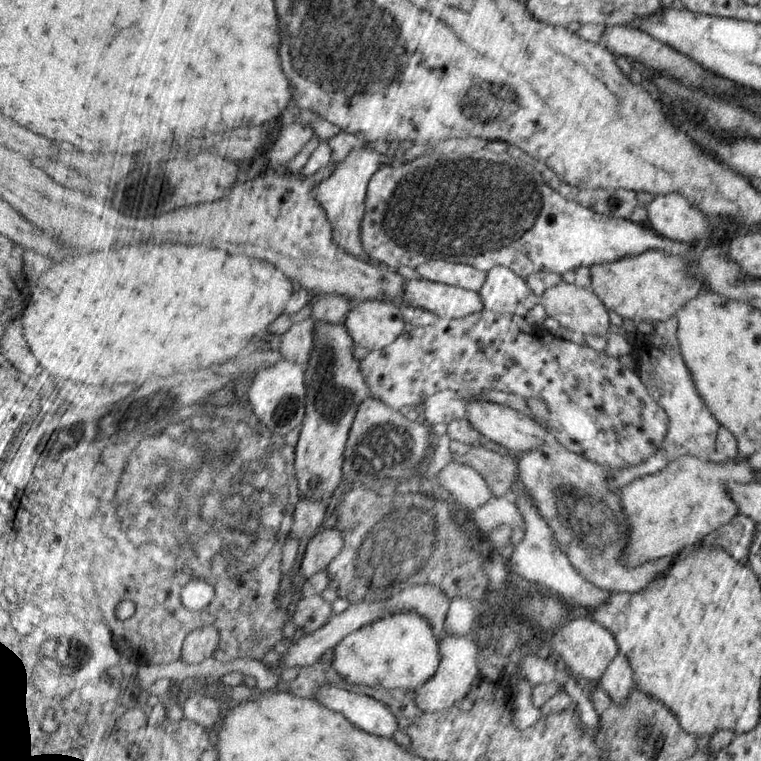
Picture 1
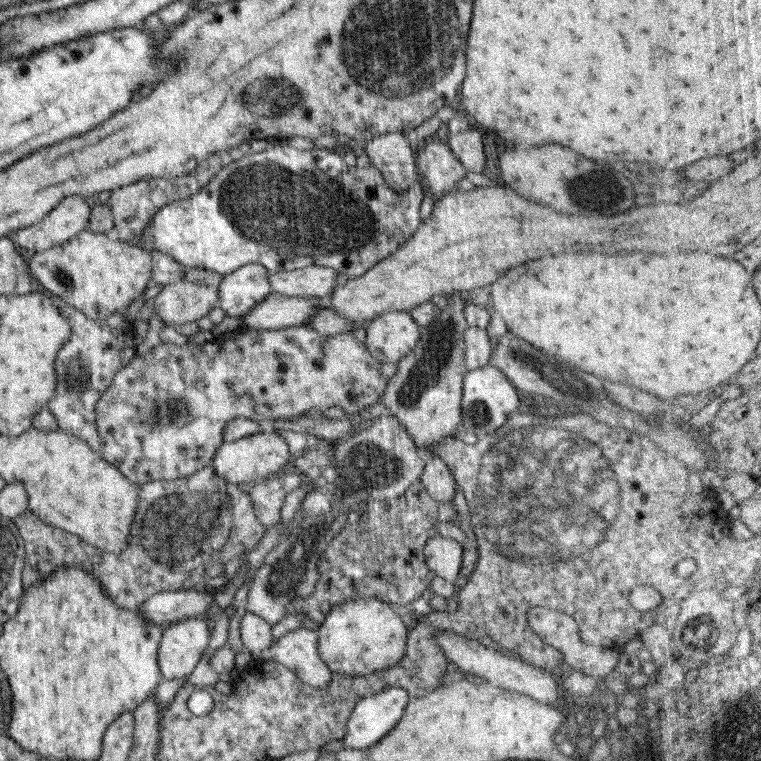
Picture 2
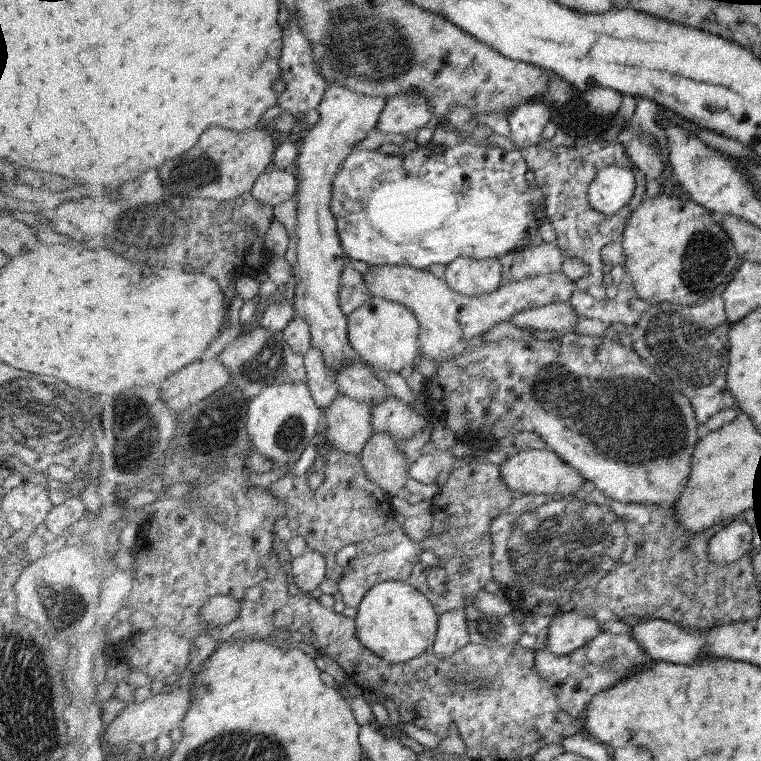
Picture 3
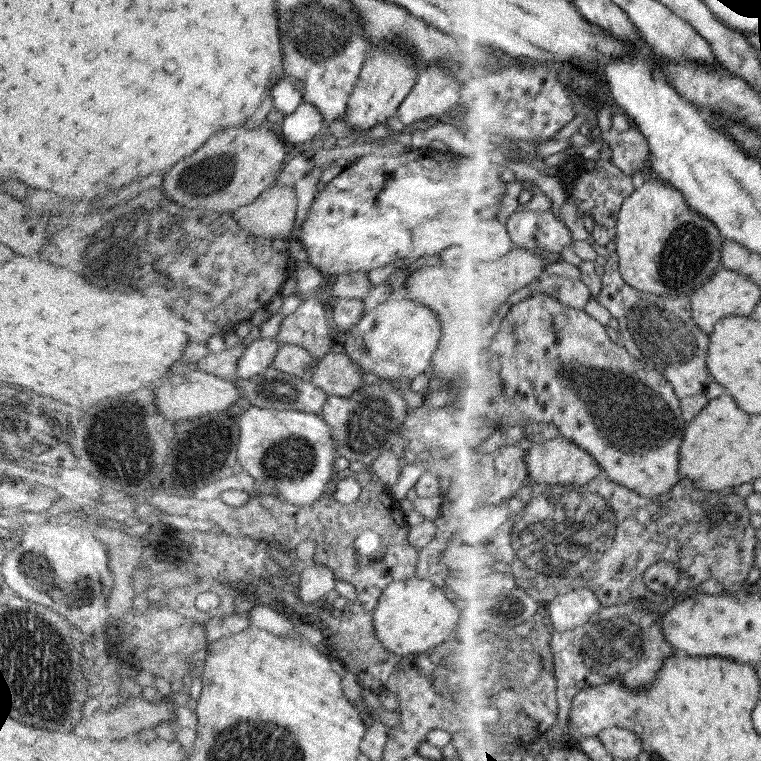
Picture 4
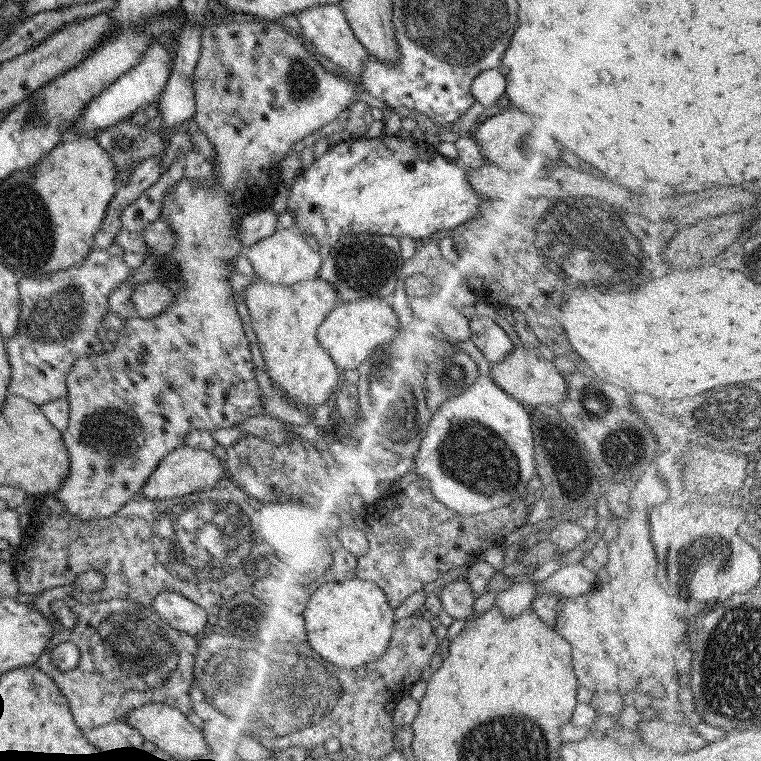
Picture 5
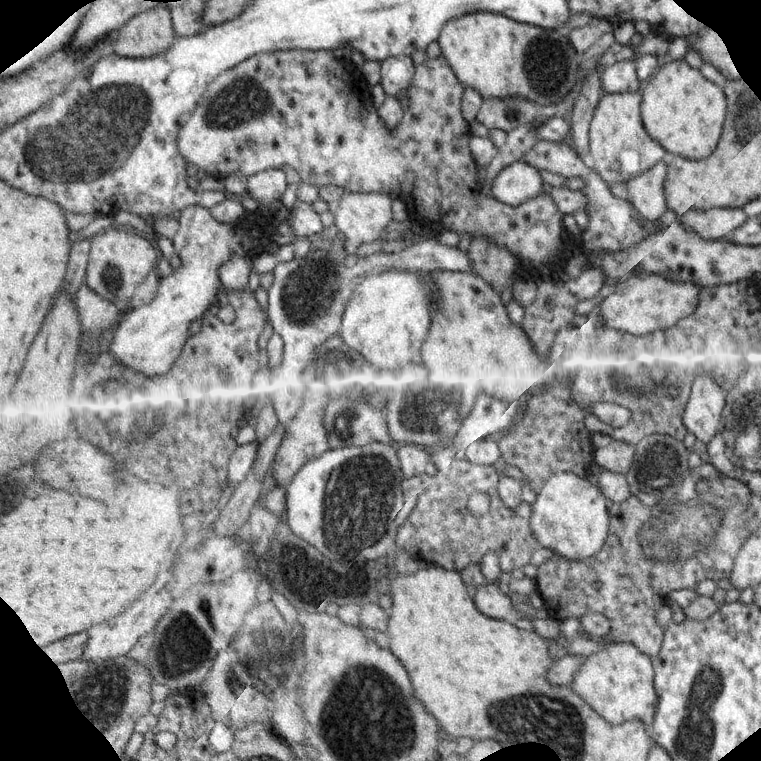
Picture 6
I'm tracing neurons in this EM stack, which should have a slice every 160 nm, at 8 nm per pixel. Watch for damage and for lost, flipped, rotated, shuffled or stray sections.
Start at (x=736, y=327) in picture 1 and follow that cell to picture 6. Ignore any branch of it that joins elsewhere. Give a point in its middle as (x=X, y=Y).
(x=685, y=113)

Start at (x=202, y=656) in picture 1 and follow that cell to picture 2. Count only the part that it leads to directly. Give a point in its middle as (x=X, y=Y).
(x=560, y=631)

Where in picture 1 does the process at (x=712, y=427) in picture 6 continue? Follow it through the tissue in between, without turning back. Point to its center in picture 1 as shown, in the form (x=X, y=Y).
(x=586, y=646)

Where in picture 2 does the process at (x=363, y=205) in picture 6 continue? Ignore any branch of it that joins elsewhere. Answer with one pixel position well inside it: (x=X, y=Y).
(x=316, y=282)

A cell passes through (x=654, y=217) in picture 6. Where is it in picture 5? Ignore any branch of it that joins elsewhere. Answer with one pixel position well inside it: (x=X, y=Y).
(x=57, y=318)

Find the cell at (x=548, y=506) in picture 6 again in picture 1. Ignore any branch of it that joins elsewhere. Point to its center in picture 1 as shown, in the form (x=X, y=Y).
(x=400, y=653)

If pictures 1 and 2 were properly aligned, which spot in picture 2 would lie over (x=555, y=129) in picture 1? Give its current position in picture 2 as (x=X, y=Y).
(x=198, y=125)

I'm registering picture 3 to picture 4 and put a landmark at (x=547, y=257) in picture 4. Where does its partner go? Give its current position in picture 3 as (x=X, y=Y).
(x=552, y=278)

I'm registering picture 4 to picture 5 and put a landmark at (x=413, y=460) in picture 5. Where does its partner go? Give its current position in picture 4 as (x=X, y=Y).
(x=360, y=467)

